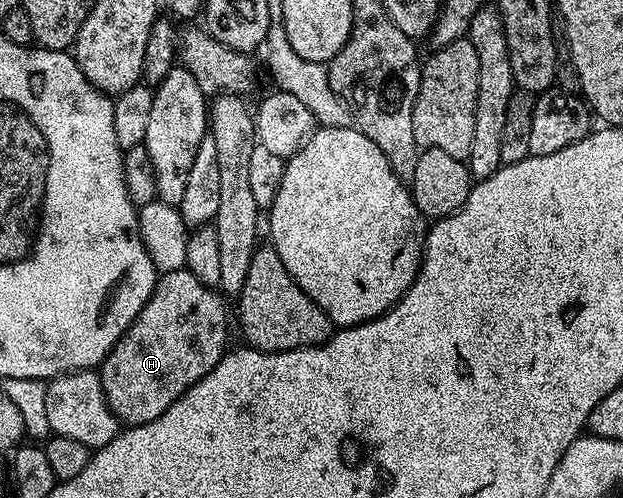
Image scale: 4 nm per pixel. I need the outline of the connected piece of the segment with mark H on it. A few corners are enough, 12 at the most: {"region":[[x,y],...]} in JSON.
{"region":[[186,268],[98,367],[121,423],[158,420],[229,349],[228,303]]}

